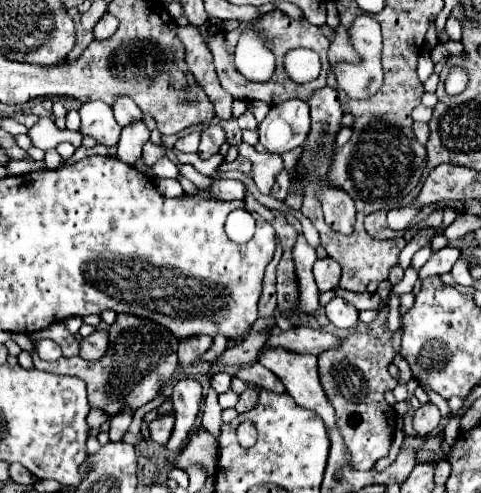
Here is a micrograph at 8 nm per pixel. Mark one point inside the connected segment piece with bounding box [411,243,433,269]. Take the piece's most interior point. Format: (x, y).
(424, 253)

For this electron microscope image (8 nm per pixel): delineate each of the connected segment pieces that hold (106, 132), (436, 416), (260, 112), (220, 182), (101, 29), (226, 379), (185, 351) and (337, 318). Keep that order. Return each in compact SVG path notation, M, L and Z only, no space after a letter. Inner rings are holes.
M101 101L85 103L79 109L81 133L95 137L105 147L115 147L119 143L121 127L113 117L113 109Z
M421 405L413 417L413 429L419 437L429 437L439 429L441 413L435 405Z
M249 101L247 107L249 107L249 111L255 115L257 123L261 123L261 121L265 119L265 115L269 113L269 109L271 109L271 105L267 105L267 103L263 103L263 101Z
M217 179L213 181L213 187L209 191L219 201L233 201L245 199L245 185L241 181L229 181L229 179Z
M105 13L93 27L93 39L107 39L115 33L115 29L117 29L117 19L111 13Z
M215 373L215 375L211 377L211 387L213 387L217 393L229 391L229 383L231 383L231 375L227 375L227 373Z
M195 335L195 337L185 337L179 341L179 363L189 365L201 359L201 355L211 347L211 337L207 335Z
M333 297L329 301L329 305L325 307L325 315L335 327L341 329L351 328L359 322L359 311L341 297Z

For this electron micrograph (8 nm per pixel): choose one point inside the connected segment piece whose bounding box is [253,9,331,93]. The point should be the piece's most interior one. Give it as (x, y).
(281, 32)

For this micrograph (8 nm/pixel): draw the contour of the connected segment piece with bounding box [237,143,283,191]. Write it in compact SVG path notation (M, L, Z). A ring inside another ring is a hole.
M239 143L237 145L239 155L247 157L247 161L251 161L253 165L253 181L257 185L259 191L271 191L277 173L283 169L283 159L277 153L259 153L255 151L255 147L247 145L247 143Z

